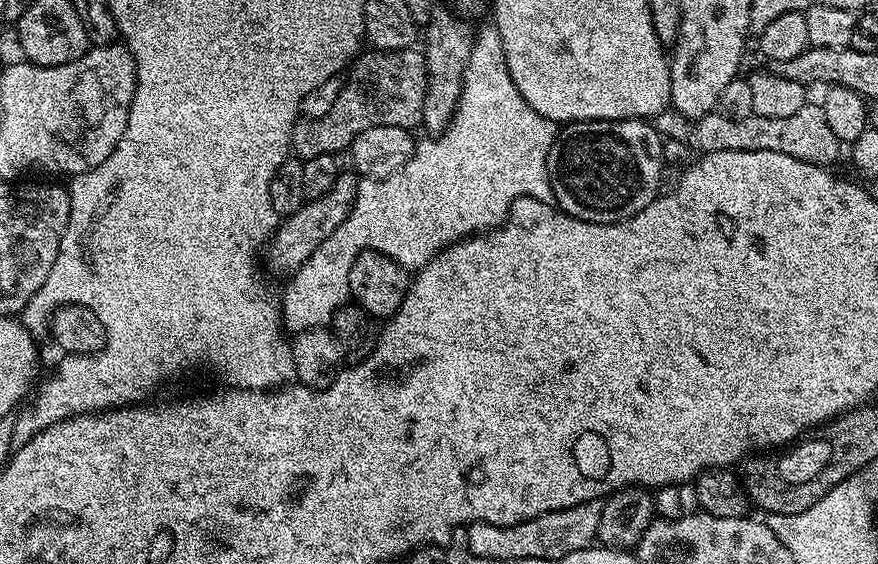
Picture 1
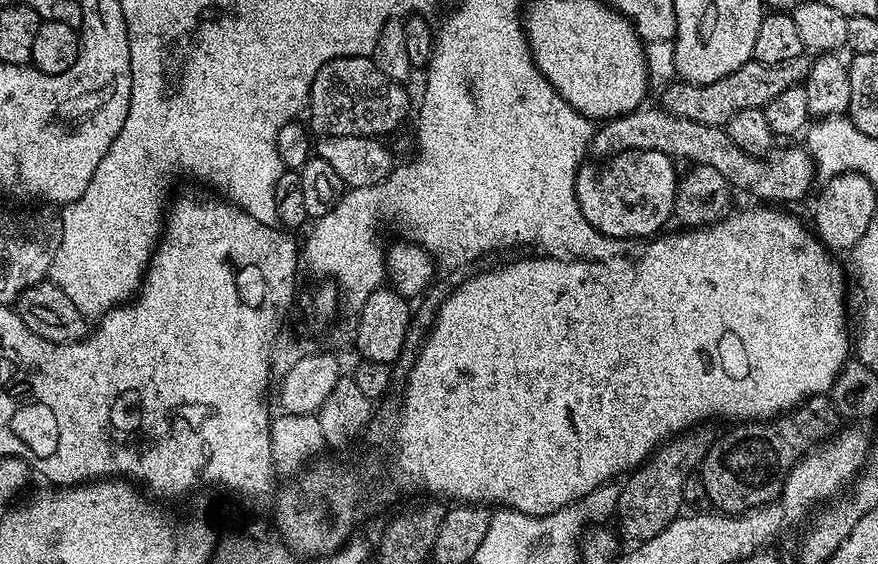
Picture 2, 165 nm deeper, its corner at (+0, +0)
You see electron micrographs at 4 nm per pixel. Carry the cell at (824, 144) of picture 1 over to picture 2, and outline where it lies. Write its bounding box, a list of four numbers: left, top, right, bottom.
[591,106,817,206]

